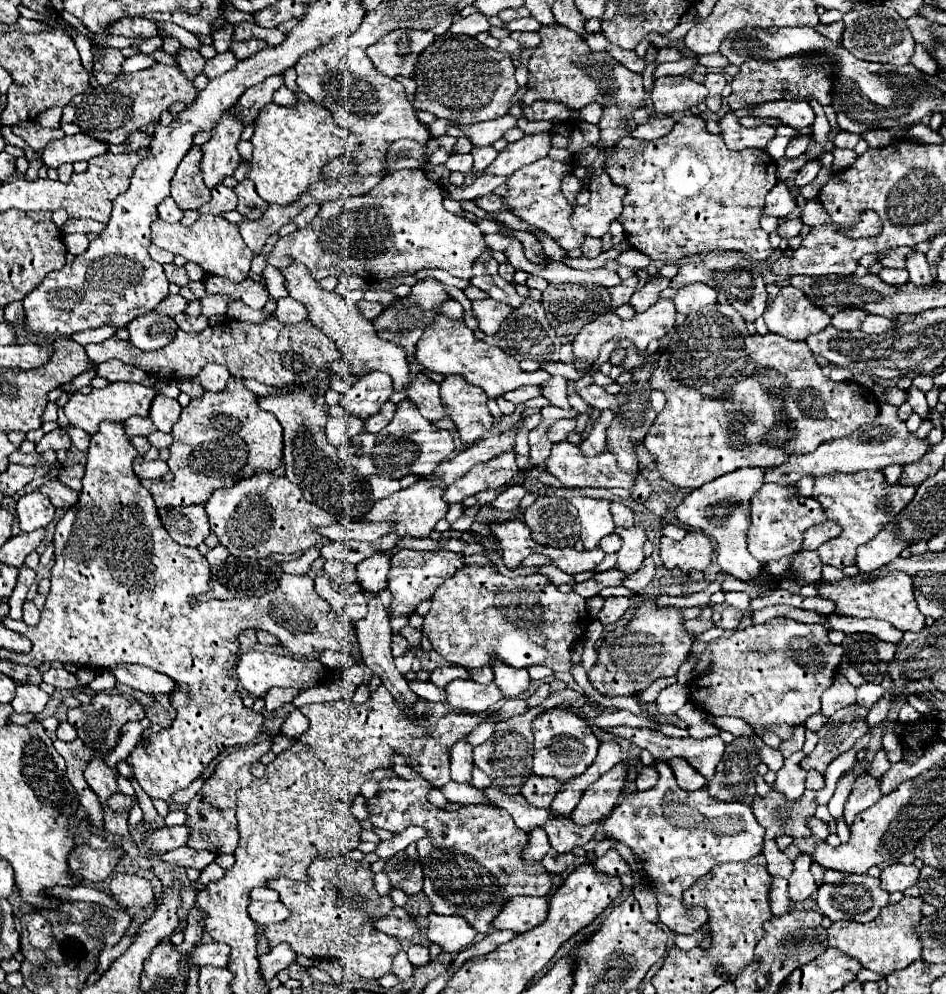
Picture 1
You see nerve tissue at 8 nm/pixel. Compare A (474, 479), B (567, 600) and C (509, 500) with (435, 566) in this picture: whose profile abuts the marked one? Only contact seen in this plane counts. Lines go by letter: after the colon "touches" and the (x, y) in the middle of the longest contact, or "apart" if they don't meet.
A: apart
B: touches (445, 580)
C: apart

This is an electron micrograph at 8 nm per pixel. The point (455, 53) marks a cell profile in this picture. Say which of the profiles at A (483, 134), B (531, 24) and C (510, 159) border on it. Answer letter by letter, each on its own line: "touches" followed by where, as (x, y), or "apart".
A: touches (484, 120)
B: apart
C: apart

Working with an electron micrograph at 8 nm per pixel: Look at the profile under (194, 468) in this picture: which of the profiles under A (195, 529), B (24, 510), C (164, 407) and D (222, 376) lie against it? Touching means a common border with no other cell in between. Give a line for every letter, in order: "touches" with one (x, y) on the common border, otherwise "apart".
A: touches (180, 505)
B: apart
C: touches (177, 421)
D: touches (220, 390)

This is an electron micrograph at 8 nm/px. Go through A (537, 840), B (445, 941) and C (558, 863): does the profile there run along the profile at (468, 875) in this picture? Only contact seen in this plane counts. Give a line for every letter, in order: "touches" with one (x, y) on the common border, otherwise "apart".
A: touches (524, 849)
B: touches (457, 916)
C: touches (546, 869)

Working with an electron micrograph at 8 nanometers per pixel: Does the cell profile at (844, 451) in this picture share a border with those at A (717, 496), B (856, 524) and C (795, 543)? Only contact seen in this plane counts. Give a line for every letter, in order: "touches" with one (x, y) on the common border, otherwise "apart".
A: touches (763, 475)
B: touches (848, 473)
C: touches (778, 483)

